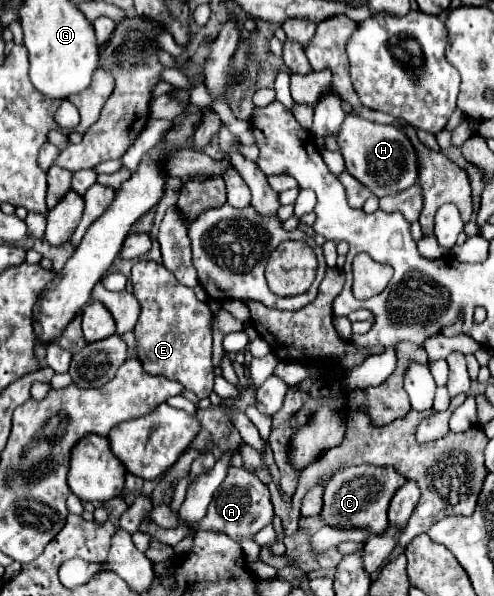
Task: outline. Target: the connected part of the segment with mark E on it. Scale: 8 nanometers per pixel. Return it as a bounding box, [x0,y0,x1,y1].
[132,263,212,399]

